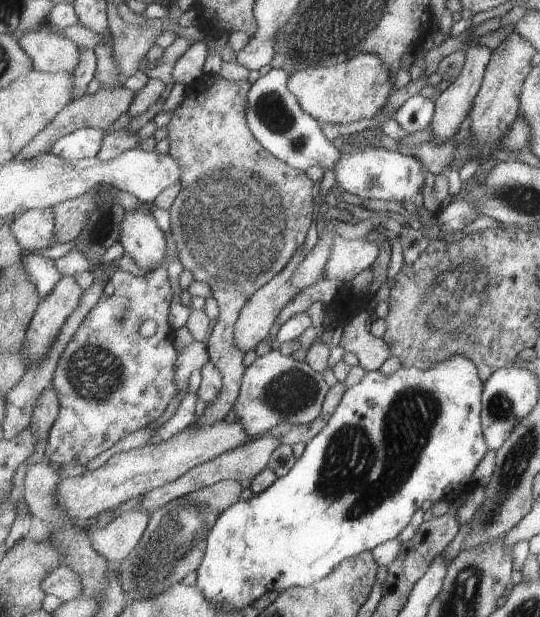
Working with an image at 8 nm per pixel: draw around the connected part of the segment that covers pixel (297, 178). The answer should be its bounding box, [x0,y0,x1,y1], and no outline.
[167,77,316,427]

